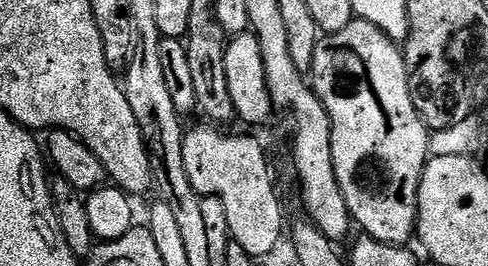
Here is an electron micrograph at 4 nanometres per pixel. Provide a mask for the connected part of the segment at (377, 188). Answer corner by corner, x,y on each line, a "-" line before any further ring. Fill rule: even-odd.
354,18
352,22
336,33
319,38
316,45
316,57
312,57
312,69
308,73
309,82
314,88
314,94
324,105
324,109
330,118
332,129
332,161
336,169
336,177
346,201
346,208
350,210
351,220
363,227
365,234
377,243
409,244
415,238
418,225
418,194
420,193
420,181
426,168
426,160
430,158
431,131
426,128
426,122
420,117
416,105
410,96
410,78
406,72
406,57
403,48
394,43
376,25
360,18

